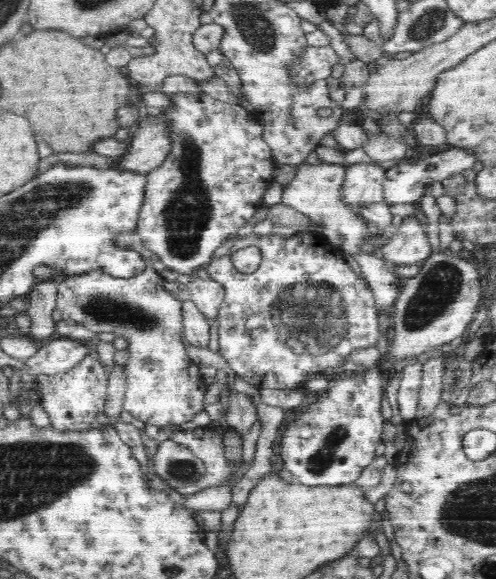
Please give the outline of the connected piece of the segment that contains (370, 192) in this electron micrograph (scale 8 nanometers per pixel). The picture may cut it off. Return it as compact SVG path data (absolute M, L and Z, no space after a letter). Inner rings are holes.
M380 163L346 165L346 175L341 184L343 201L359 214L363 205L383 201L385 172Z

